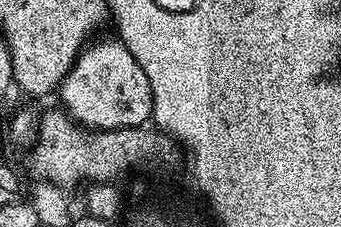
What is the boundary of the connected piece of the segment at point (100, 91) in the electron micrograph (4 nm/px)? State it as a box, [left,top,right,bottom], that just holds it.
[58,37,152,130]

